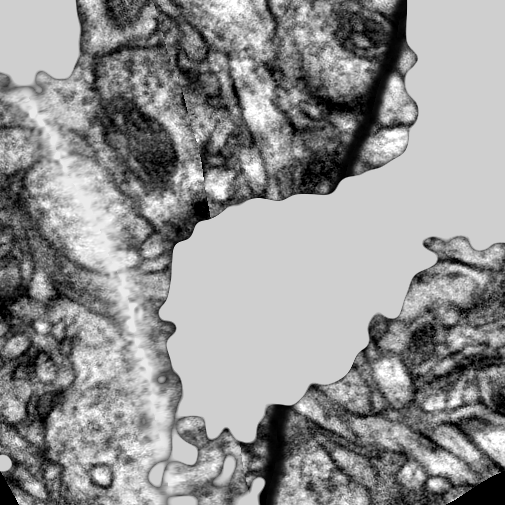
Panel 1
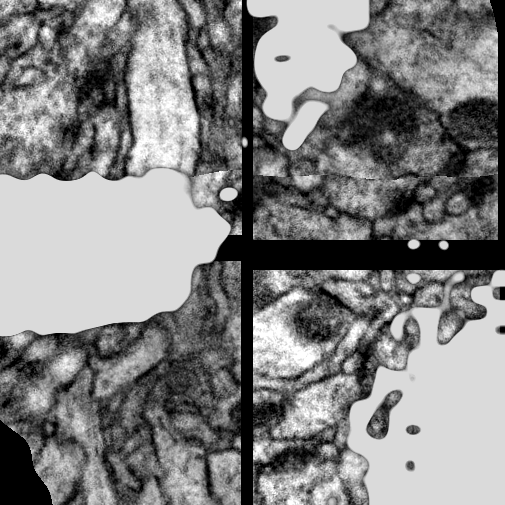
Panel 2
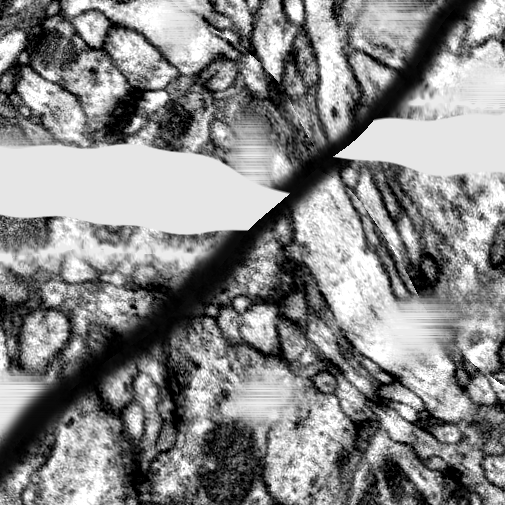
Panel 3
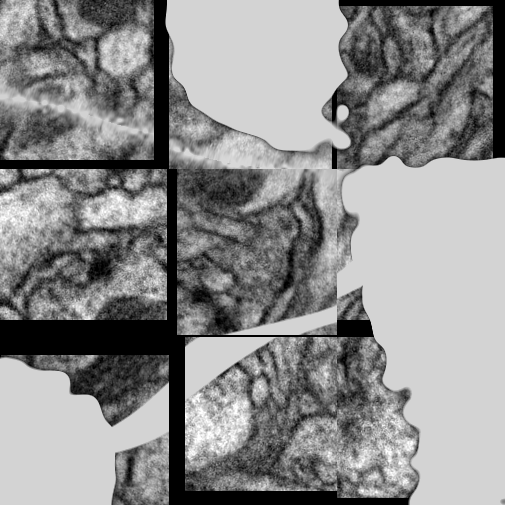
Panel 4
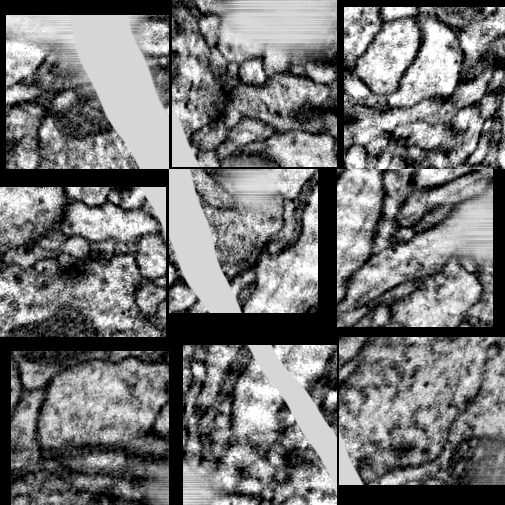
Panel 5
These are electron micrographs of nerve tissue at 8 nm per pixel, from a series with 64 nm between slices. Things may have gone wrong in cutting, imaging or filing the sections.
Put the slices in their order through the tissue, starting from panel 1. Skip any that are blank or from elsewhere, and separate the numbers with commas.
1, 4, 5, 3, 2

